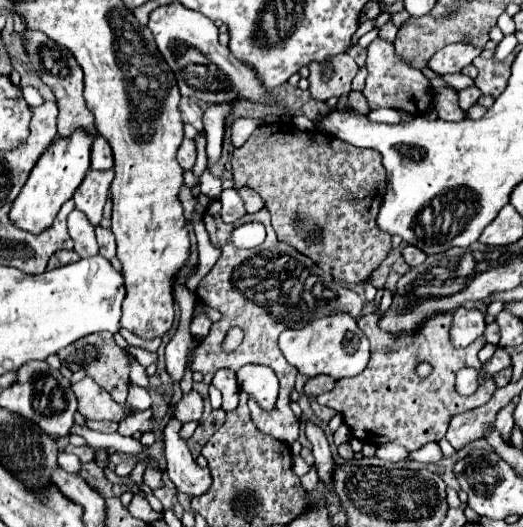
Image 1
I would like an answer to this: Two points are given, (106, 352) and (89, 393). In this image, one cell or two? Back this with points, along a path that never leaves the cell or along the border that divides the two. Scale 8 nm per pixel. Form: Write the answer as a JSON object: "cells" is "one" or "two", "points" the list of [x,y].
{"cells":"two","points":[[87,376],[92,378],[96,385],[104,388],[115,402],[118,402],[121,406],[126,404]]}

